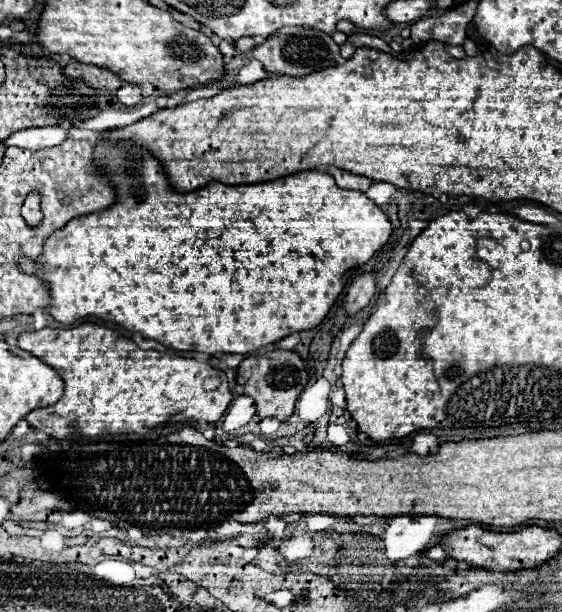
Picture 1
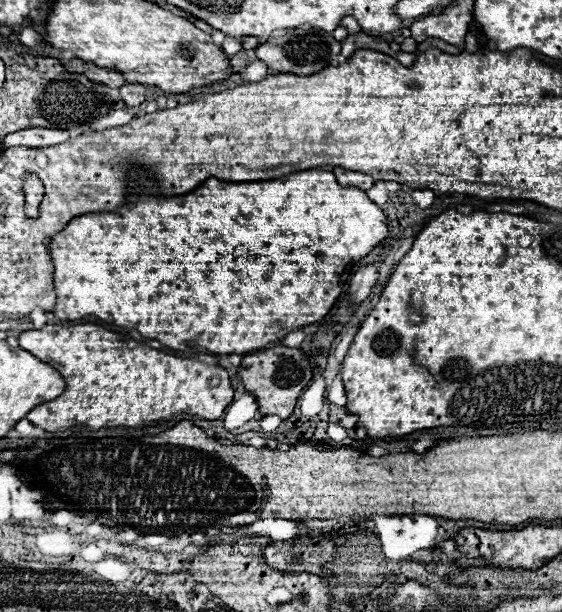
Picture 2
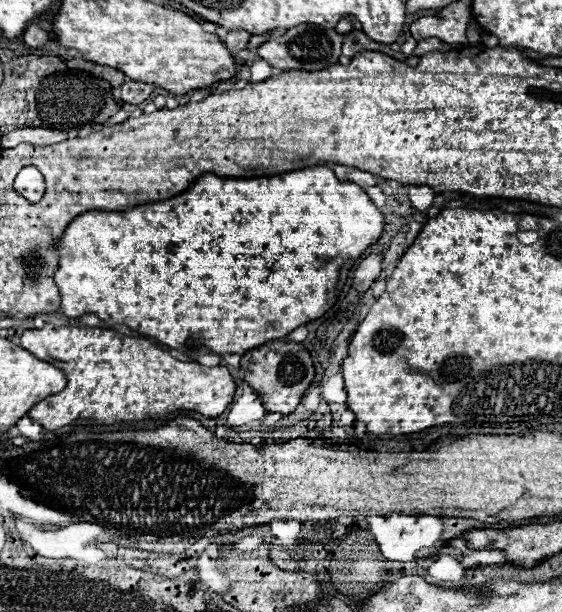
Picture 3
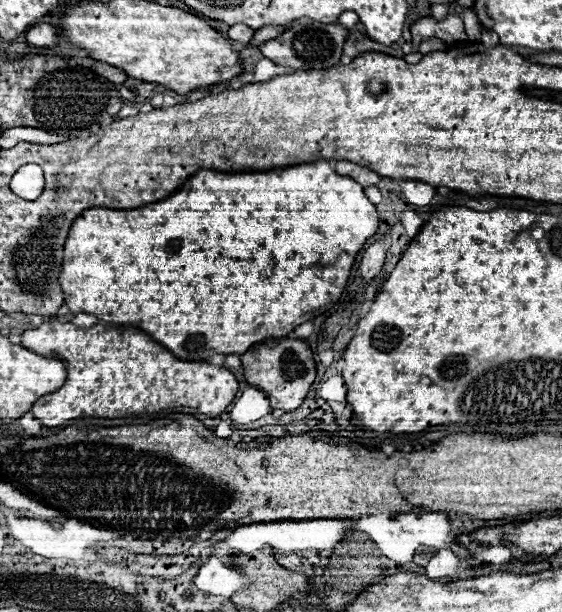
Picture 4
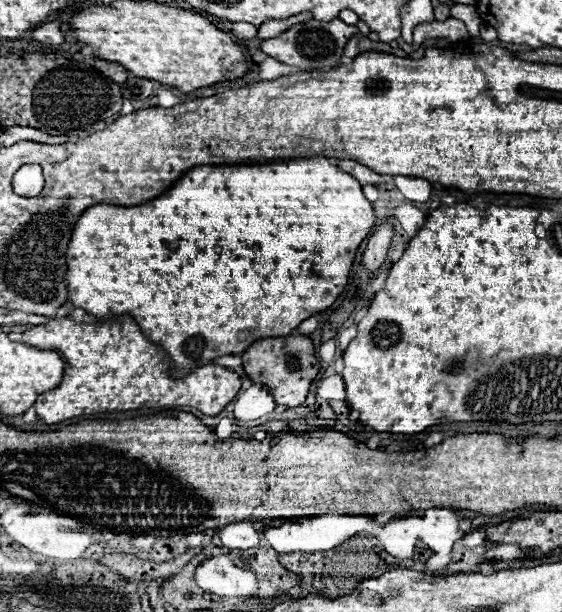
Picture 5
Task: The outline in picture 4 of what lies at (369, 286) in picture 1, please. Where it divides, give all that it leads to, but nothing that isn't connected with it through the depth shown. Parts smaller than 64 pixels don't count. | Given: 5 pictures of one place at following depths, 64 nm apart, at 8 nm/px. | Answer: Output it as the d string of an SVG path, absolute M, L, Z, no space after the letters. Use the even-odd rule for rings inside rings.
M388 236L370 242L370 246L366 248L366 252L362 256L362 262L360 262L360 276L364 280L376 278L378 272L382 270L384 260L386 260L386 250L388 250L386 248L386 240L388 240Z

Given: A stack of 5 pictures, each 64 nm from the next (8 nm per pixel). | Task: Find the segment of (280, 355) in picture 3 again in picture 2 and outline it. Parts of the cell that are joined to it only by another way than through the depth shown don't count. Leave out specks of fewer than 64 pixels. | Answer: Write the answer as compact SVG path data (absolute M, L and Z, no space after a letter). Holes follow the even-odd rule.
M274 346L268 350L258 350L252 354L246 354L240 364L240 378L246 386L246 390L256 396L260 404L260 412L264 416L278 414L282 420L286 420L296 406L296 400L302 396L304 388L312 380L312 366L304 352L300 348L288 348L288 346Z

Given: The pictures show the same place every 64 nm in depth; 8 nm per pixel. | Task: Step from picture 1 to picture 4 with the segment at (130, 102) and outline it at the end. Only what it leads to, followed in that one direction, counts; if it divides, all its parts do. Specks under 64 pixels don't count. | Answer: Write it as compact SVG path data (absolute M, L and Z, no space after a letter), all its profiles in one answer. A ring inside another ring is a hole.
M128 78L122 86L120 86L120 96L128 102L144 102L152 96L156 84L152 82L142 82L136 78Z

